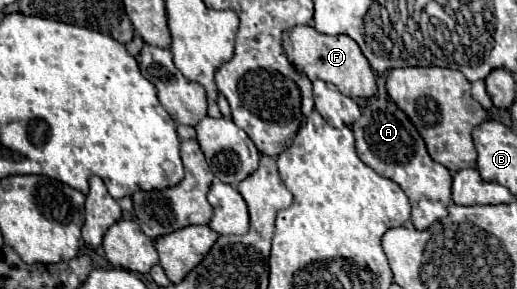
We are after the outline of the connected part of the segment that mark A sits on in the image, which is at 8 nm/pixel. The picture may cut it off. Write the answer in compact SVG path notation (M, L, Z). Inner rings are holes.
M372 97L364 105L360 117L352 123L352 131L360 159L376 173L396 181L410 199L412 225L416 229L428 229L434 221L448 215L452 175L428 155L422 135L418 135L414 123L406 119L406 113L392 99Z

